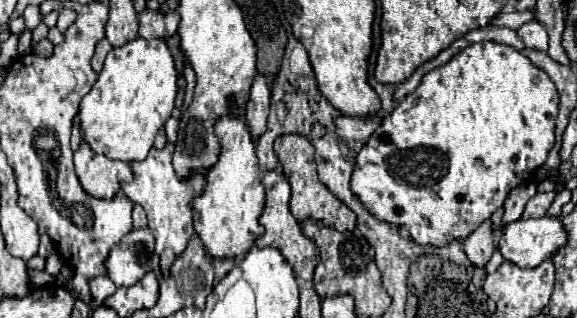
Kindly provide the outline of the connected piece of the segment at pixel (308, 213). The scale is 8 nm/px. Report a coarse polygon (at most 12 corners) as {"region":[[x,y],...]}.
{"region":[[280,136],[274,152],[292,186],[290,212],[338,232],[356,214],[316,176],[314,146]]}

